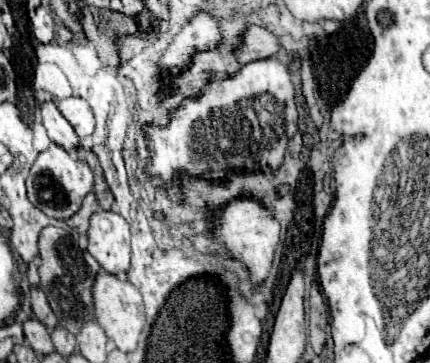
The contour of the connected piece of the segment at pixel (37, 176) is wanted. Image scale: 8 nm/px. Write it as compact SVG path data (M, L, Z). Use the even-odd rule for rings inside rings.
M52 142L34 160L28 180L26 180L26 188L28 188L30 202L34 206L38 206L46 216L68 220L70 216L74 216L78 212L84 196L94 188L92 170L90 170L88 162L74 158L70 152L66 152L64 148L60 148L58 144Z

